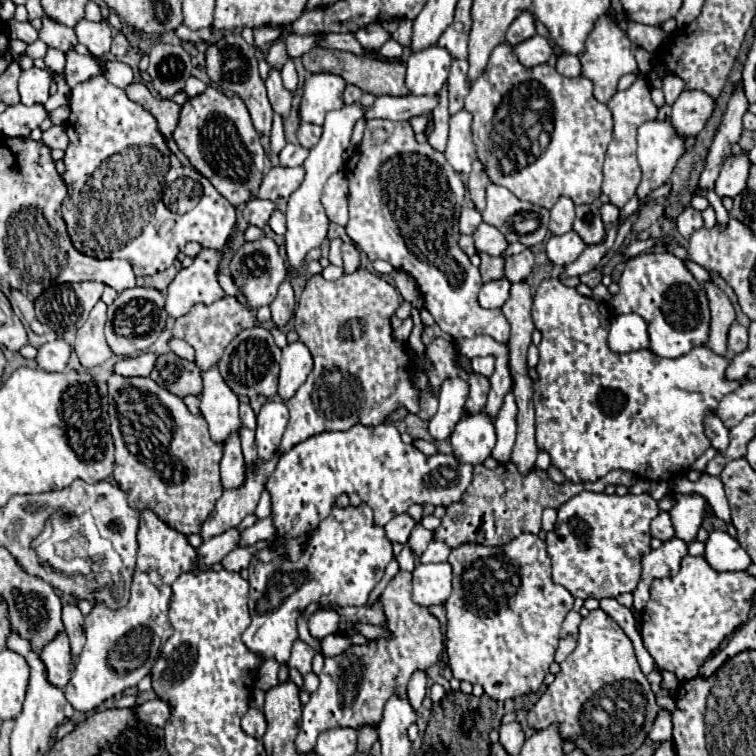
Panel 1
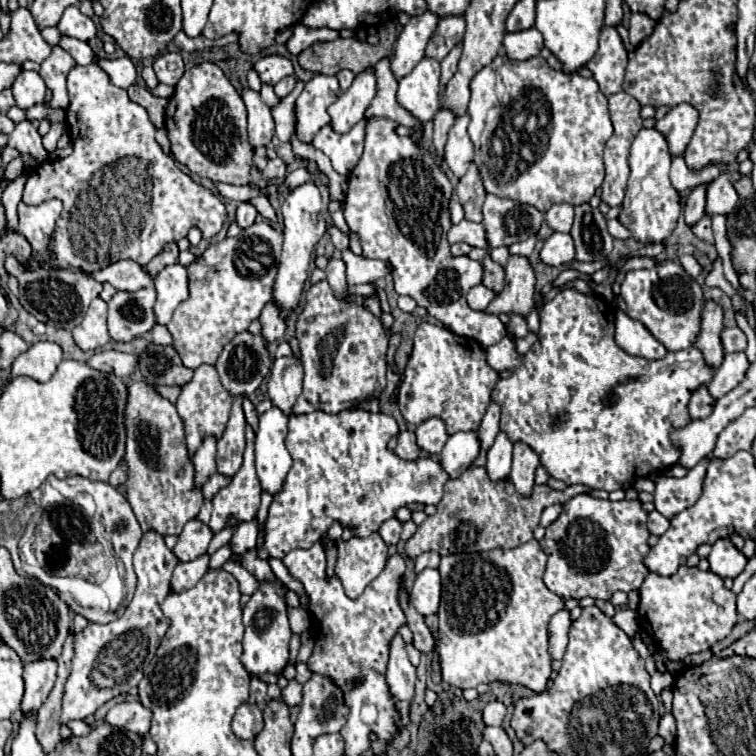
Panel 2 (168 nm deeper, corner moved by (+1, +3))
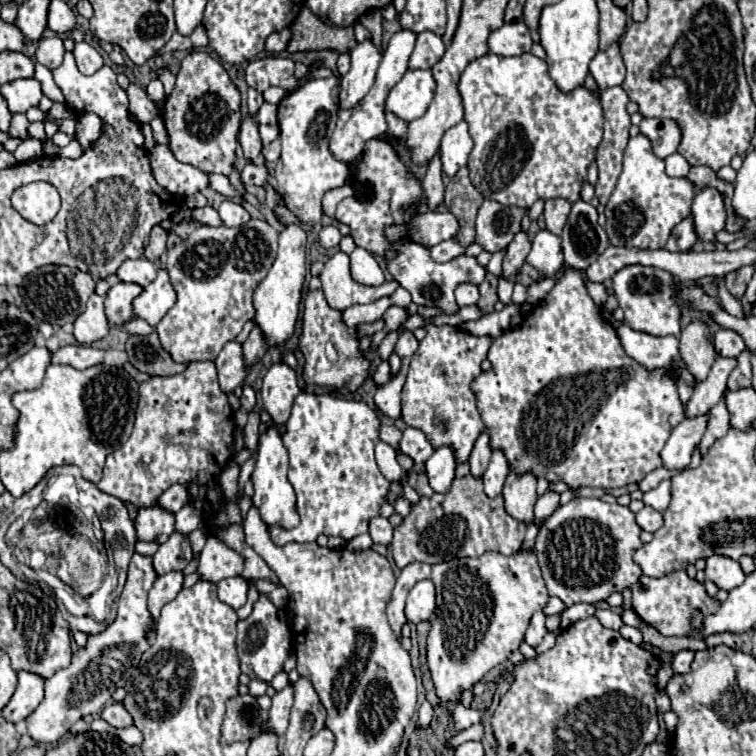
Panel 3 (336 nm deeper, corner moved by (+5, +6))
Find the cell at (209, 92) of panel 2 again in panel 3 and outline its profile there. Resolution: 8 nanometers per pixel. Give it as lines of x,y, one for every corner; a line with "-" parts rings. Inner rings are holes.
190,52
176,74
176,84
164,104
164,122
176,160
202,172
228,176
234,166
236,134
240,128
240,90
218,60
206,52

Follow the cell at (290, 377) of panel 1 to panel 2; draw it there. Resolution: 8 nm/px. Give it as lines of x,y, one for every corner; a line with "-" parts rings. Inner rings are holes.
294,355
276,359
268,379
268,397
272,399
272,405
290,415
290,409
300,391
302,391
302,361

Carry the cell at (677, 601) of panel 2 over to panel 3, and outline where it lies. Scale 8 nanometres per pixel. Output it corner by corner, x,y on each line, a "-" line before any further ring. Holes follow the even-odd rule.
678,570
662,578
640,576
638,582
632,584
632,608
646,624
654,626
664,636
692,636
690,618
694,610
704,610
704,614
708,616
718,610
718,604
706,594
700,582
688,578
684,570

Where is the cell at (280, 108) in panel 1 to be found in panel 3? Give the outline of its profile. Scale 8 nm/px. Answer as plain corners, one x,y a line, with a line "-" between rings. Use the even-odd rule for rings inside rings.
278,140
270,142
270,146
264,146
262,154
264,154
266,162
274,162
274,164
276,164
278,158
280,158
280,142
278,142

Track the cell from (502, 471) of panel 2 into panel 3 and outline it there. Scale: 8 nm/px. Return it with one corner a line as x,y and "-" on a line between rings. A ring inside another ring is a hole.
494,450
490,464
488,464
488,470
482,478
484,480
484,492
488,498
496,498
502,494
506,476
508,476
508,462
506,462
502,450

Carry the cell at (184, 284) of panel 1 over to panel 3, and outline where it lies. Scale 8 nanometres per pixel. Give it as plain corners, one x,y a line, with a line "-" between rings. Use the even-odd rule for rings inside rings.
160,270
158,278
132,300
132,310
134,316
146,320
150,326
156,326
164,318
164,314
174,306
174,302
176,294
170,286
170,278
166,270

